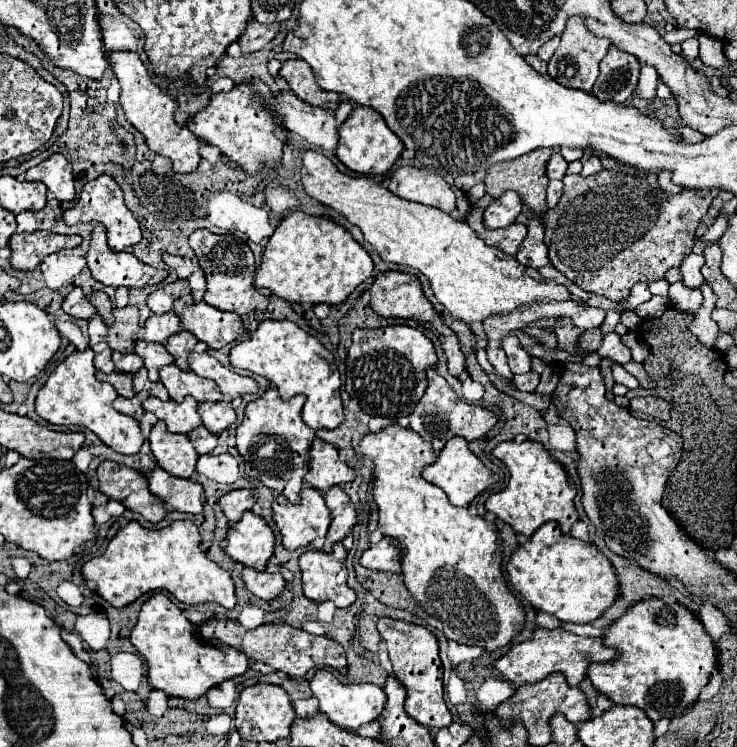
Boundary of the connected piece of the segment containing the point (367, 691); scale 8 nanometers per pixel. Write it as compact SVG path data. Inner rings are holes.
M319 669L315 673L315 677L311 679L311 691L313 695L319 699L319 709L321 713L325 713L329 717L331 723L335 723L341 729L349 729L355 731L365 723L375 721L381 711L385 709L387 697L383 693L383 689L379 685L371 685L371 683L359 683L359 685L343 685L331 671L327 669Z

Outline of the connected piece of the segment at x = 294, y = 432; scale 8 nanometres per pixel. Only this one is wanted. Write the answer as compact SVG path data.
M269 389L263 397L247 405L243 423L237 427L237 449L245 459L245 473L259 479L269 489L279 491L291 503L299 503L299 491L307 473L309 447L315 439L315 431L301 419L303 403L303 395L295 395L285 401L275 389Z

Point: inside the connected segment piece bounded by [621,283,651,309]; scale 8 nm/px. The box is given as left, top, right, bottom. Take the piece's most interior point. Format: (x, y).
(640, 293)

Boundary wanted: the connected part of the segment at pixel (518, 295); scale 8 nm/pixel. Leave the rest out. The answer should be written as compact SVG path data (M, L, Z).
M301 149L299 153L305 193L357 225L363 231L365 241L373 245L383 261L419 269L429 279L437 301L445 305L455 319L471 325L473 321L483 321L495 313L511 313L525 303L571 299L571 293L563 285L543 279L537 269L525 267L515 257L485 245L465 221L457 221L435 207L401 199L371 177L339 173L319 151Z

